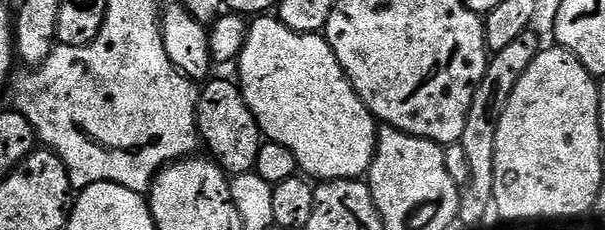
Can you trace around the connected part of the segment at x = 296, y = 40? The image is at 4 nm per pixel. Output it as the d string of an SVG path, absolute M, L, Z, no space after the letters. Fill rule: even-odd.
M277 17L254 18L245 48L241 51L239 66L239 86L262 136L270 143L287 145L287 149L295 153L298 168L310 180L360 180L368 172L377 153L379 123L370 113L369 106L357 95L357 90L349 84L324 34L305 35L302 31L293 31Z

